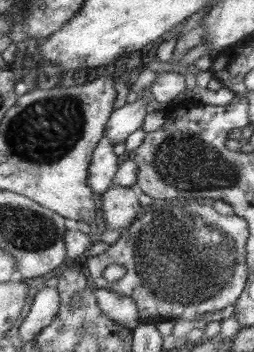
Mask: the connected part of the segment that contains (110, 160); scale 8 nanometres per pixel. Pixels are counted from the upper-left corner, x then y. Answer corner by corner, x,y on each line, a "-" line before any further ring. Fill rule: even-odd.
102,138
91,157
89,182
95,194
102,195
114,186
114,178
123,158
115,154
113,147
109,138

